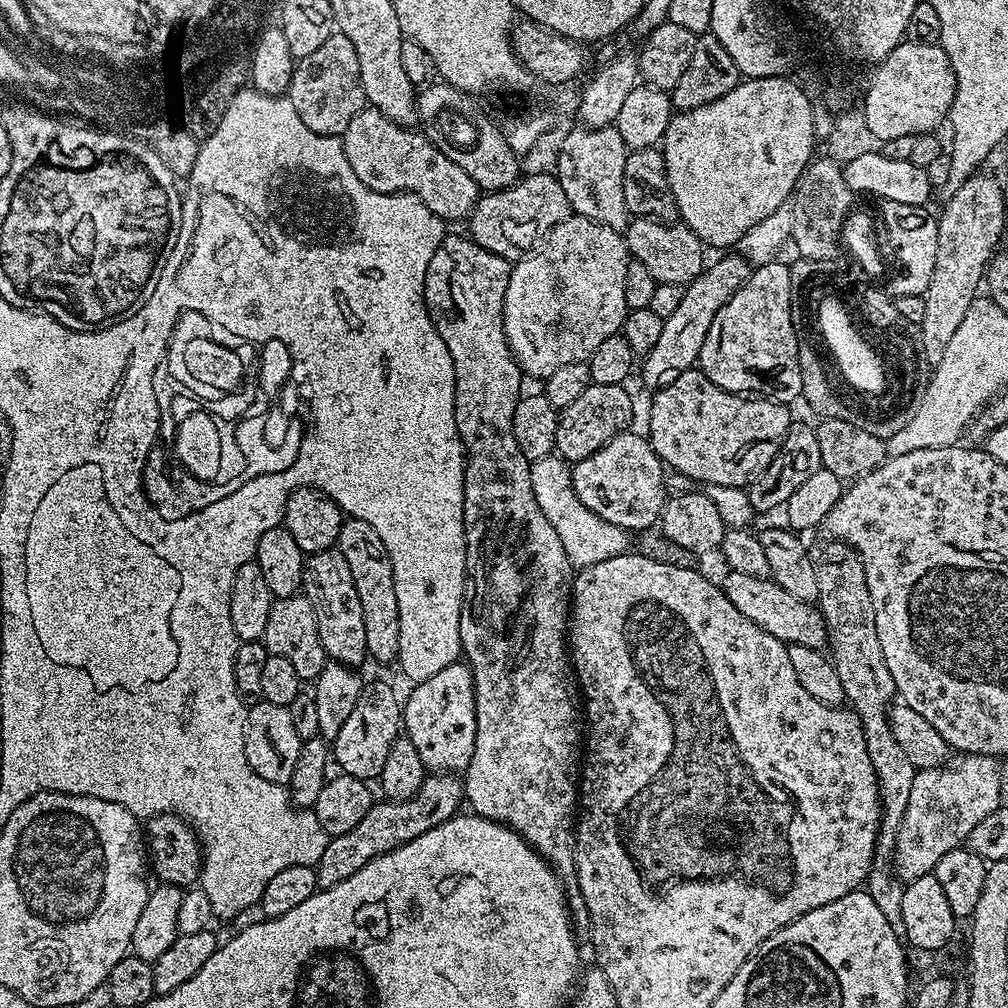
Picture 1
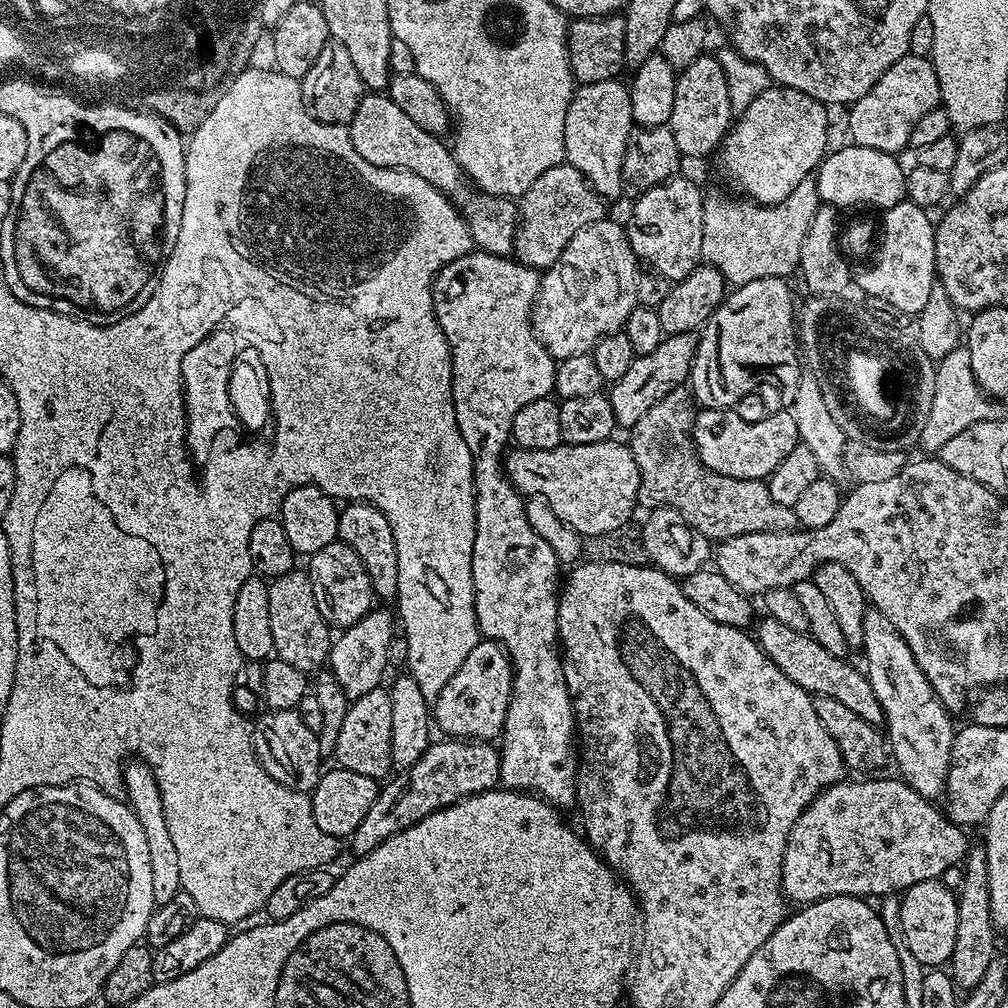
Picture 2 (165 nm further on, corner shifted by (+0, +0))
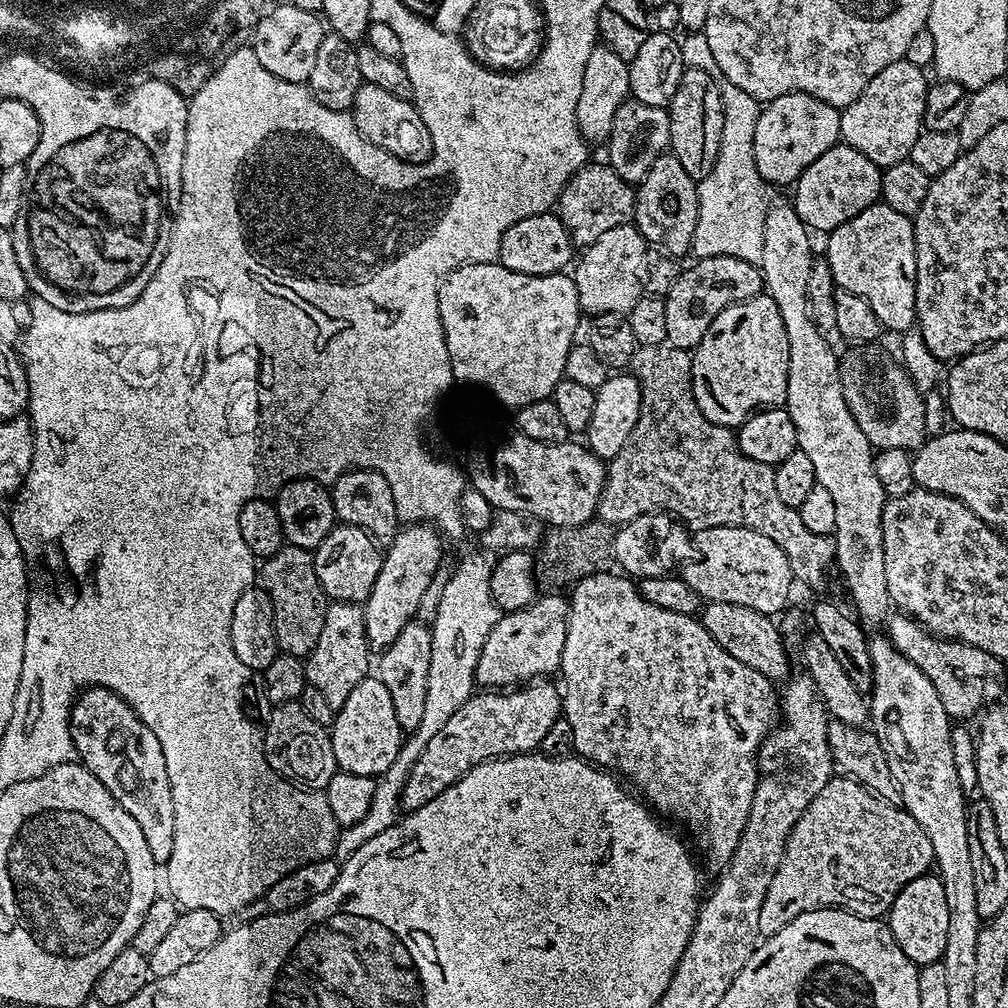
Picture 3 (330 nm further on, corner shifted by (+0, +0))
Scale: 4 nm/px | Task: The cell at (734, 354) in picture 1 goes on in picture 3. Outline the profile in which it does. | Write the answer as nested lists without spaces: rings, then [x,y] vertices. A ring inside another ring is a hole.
[[[761,294],[732,304],[714,322],[702,338],[702,342],[692,352],[692,389],[698,402],[698,410],[710,422],[724,428],[735,429],[744,423],[753,412],[769,406],[780,406],[787,398],[788,339],[786,326],[782,326],[782,314],[778,302],[771,294]]]

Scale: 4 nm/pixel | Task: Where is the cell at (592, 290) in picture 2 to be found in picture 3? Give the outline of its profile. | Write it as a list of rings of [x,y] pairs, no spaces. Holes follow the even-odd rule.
[[[635,223],[614,226],[614,230],[606,230],[598,242],[587,245],[584,252],[579,253],[575,261],[574,279],[578,290],[578,302],[581,309],[589,317],[598,314],[626,314],[641,298],[638,282],[638,266],[642,262],[642,254],[646,251],[644,236]]]

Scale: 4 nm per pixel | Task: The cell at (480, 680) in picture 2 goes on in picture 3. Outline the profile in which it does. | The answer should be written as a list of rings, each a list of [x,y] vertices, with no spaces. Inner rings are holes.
[[[544,594],[539,598],[527,604],[525,608],[519,608],[513,612],[504,612],[499,622],[494,626],[494,630],[490,630],[490,634],[486,638],[486,646],[482,646],[482,654],[478,654],[478,666],[476,667],[476,683],[484,690],[508,690],[513,686],[523,686],[529,682],[539,681],[541,678],[548,678],[553,674],[559,673],[560,663],[562,662],[562,646],[566,646],[566,630],[568,629],[568,605],[569,601],[560,597],[560,594]]]

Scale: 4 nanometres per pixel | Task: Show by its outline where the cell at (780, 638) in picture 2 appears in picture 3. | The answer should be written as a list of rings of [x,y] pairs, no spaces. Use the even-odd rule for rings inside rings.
[[[709,601],[700,612],[700,621],[706,631],[724,650],[734,654],[738,662],[758,670],[767,680],[784,682],[789,679],[788,652],[784,649],[782,636],[767,613],[737,603]]]

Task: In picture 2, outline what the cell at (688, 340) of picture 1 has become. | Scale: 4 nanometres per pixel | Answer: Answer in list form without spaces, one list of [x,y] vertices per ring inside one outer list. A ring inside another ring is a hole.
[[[683,332],[673,336],[665,336],[658,350],[650,350],[650,354],[637,356],[636,361],[611,385],[610,399],[614,418],[621,429],[630,430],[654,406],[656,400],[661,400],[666,393],[679,388],[689,379],[692,370],[692,359],[696,356],[696,332]]]

